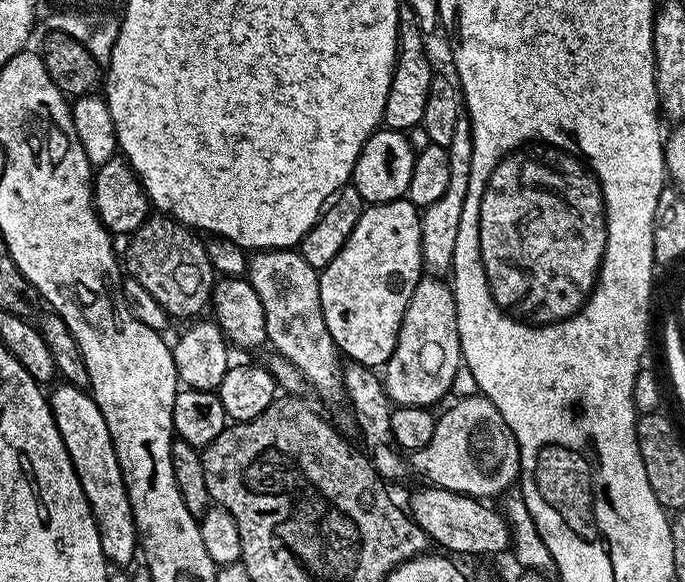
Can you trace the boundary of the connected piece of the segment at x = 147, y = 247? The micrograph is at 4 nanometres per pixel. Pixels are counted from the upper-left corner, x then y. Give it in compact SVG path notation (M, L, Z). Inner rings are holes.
M152 214L147 222L138 226L138 230L132 233L127 244L127 275L146 286L146 290L154 294L154 298L168 312L169 317L196 318L203 313L200 312L203 308L205 311L209 307L214 273L210 258L206 258L204 240L188 225L179 224L170 216Z

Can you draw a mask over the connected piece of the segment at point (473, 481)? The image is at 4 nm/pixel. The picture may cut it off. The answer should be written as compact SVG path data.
M461 396L453 408L439 413L434 438L410 456L411 471L425 476L429 485L460 492L464 496L492 498L517 483L520 475L520 448L506 426L498 406L485 396Z

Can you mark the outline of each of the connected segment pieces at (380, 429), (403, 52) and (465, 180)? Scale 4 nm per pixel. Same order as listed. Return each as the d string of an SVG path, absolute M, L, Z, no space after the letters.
M349 361L342 369L343 393L354 408L354 418L360 428L362 440L366 446L365 453L381 479L386 482L400 480L408 474L408 464L400 456L402 455L395 446L393 431L390 429L393 404L388 397L388 392L383 386L383 379L375 369L366 367L356 361Z
M407 2L401 3L396 39L396 65L392 71L390 94L386 98L382 121L383 127L392 128L395 132L407 133L409 128L418 126L422 122L422 114L426 111L426 94L430 94L434 69L424 40L426 33L418 26L418 18L414 18L414 10L410 10Z
M461 114L458 118L454 142L450 142L447 150L450 154L450 183L442 198L423 209L420 217L420 255L423 267L432 274L444 274L451 269L454 246L458 242L458 222L462 222L462 205L466 203L466 190L470 186L470 154L474 154L472 127L467 115Z

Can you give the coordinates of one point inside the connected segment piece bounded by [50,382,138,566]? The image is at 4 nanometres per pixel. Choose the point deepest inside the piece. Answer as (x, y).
(79, 420)

